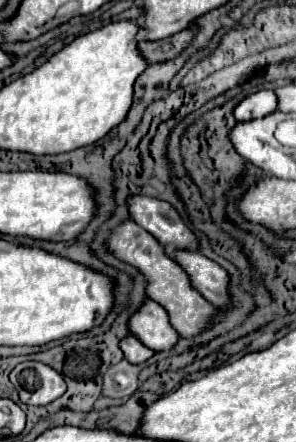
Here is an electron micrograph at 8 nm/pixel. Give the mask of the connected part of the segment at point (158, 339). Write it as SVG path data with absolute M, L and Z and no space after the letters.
M146 299L142 309L132 315L130 331L146 347L150 347L154 351L170 351L176 347L176 343L180 339L178 331L170 323L166 309L152 299Z

